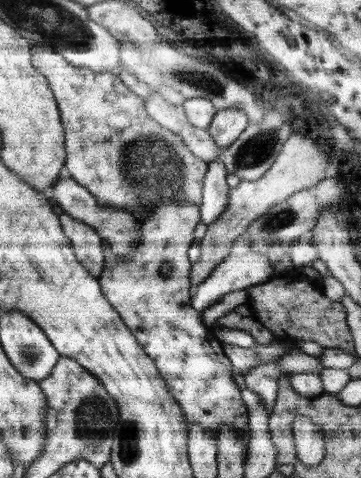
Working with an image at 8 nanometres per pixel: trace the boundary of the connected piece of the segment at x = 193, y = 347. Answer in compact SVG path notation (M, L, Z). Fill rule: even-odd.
M32 45L32 66L40 70L42 75L48 80L49 86L52 88L54 97L56 98L56 105L60 110L61 123L65 129L66 159L64 173L74 178L76 182L88 189L90 193L96 197L96 201L98 201L100 205L104 205L104 207L114 207L114 209L124 209L124 211L132 213L134 219L136 219L138 223L142 223L140 224L140 240L138 240L138 246L136 246L136 250L132 252L130 258L114 256L112 250L110 250L110 246L106 244L106 241L103 242L105 267L103 273L97 278L98 283L102 288L102 293L106 296L106 300L110 302L110 305L119 313L119 316L126 324L126 327L132 332L132 335L136 337L136 341L138 341L138 345L142 347L142 351L154 361L154 365L156 365L160 377L164 379L168 391L172 394L172 397L176 399L176 403L182 408L182 411L187 418L187 422L196 423L196 426L199 426L206 431L210 431L215 441L216 435L214 434L219 431L221 426L232 427L237 432L237 439L246 449L247 457L250 437L250 429L248 428L249 415L248 409L240 396L241 389L238 387L236 380L234 380L234 376L232 376L233 367L231 361L226 357L220 340L218 340L218 338L213 338L211 329L202 323L201 312L196 311L191 306L190 287L192 287L192 282L190 282L190 273L193 265L188 259L188 250L195 242L194 230L201 222L200 206L202 205L202 186L204 185L204 176L208 171L207 167L209 163L192 154L190 149L188 149L188 146L182 141L180 135L172 130L163 128L154 119L151 119L147 115L144 99L140 99L138 95L134 95L132 90L118 78L117 74L113 74L112 72L100 73L92 71L89 68L76 67L66 61L60 52L48 49L42 45ZM162 265L168 265L168 267L170 267L171 273L168 274L166 278L164 278L161 273Z

